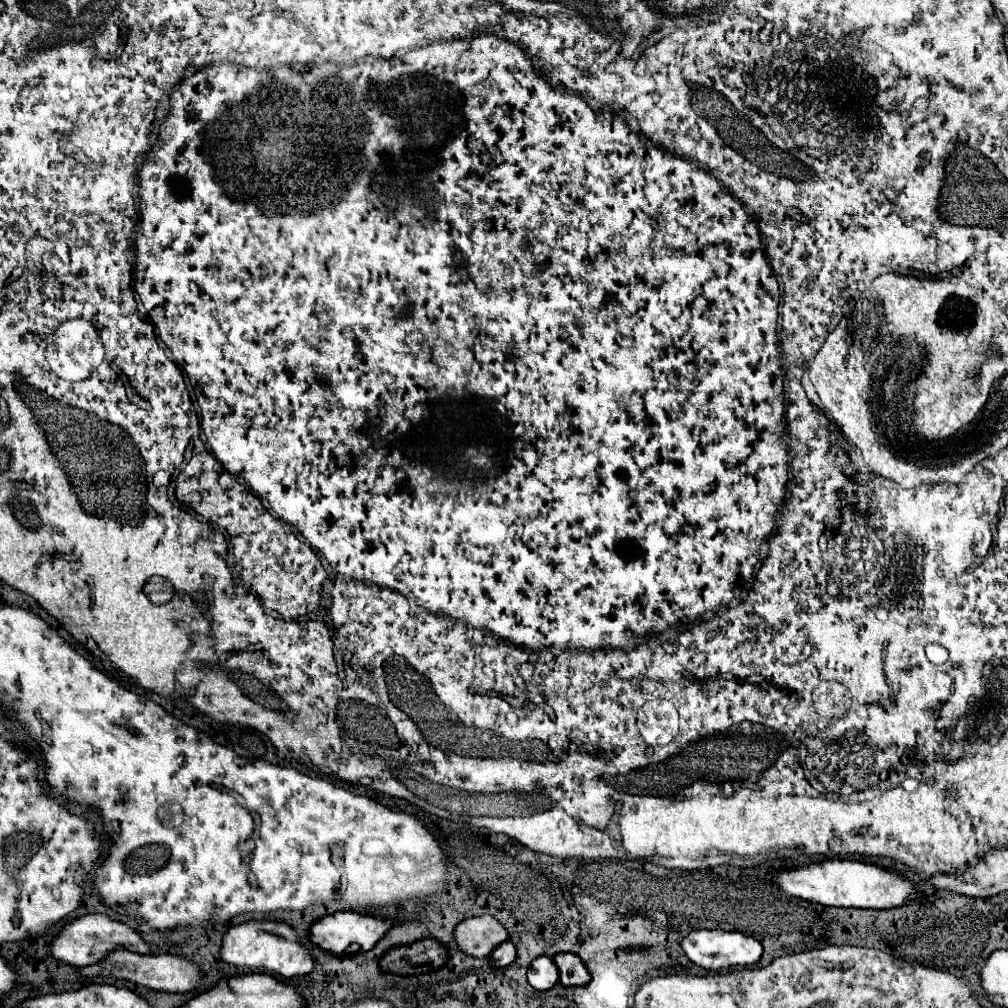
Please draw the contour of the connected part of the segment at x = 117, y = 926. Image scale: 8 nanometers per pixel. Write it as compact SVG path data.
M84 915L72 923L68 923L60 935L52 941L52 957L68 963L68 965L74 965L74 967L86 967L86 965L96 965L98 961L102 961L106 955L110 955L112 951L118 951L118 949L124 949L124 951L132 951L132 953L152 953L152 945L148 945L140 933L136 933L132 927L128 927L126 923L122 921L116 921L108 915Z

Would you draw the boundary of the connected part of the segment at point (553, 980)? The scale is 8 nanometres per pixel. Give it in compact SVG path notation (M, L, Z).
M538 957L528 969L528 983L538 991L548 991L558 983L558 967L550 957Z

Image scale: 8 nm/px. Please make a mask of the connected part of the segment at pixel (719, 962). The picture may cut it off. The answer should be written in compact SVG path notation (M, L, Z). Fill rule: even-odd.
M700 929L682 941L692 963L704 969L726 969L732 965L754 965L762 957L760 941L730 931Z

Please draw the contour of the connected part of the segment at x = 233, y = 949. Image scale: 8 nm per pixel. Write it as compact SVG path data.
M246 921L246 923L240 923L236 927L230 927L228 933L224 935L222 959L230 965L264 969L268 973L276 973L276 975L282 975L286 979L298 977L298 975L308 975L316 967L314 957L300 941L288 941L288 939L278 937L274 933L262 931L262 921Z

